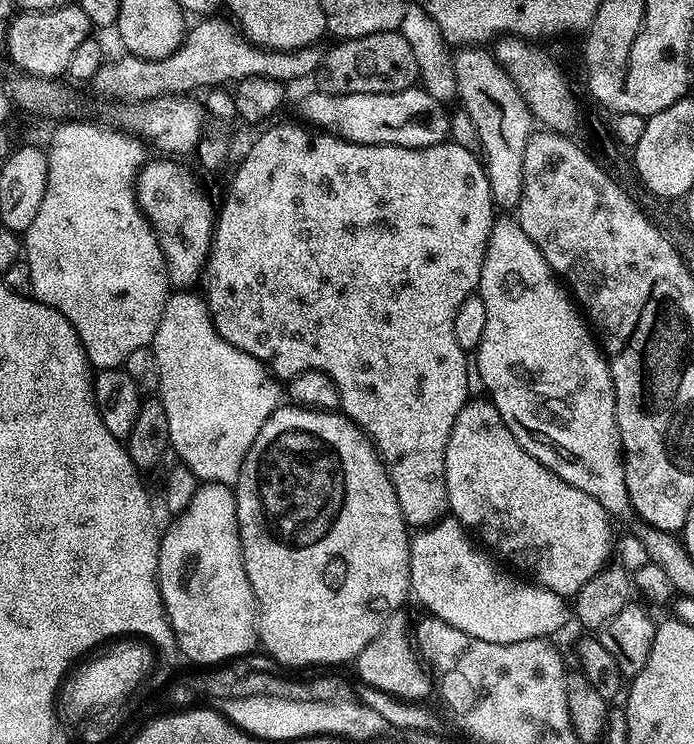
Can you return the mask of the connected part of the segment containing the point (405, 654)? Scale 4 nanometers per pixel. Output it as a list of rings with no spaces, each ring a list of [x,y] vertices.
[[[403,611],[395,612],[382,626],[382,630],[365,646],[355,658],[354,667],[359,683],[369,684],[388,695],[407,702],[424,702],[428,691],[433,691],[434,684],[426,671],[425,665],[414,651],[414,640],[410,635],[410,620]]]

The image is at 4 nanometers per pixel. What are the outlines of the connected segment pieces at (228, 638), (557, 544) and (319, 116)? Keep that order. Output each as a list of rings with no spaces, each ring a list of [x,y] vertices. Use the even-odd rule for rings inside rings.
[[[204,484],[197,487],[190,506],[175,517],[160,538],[158,570],[160,597],[164,599],[164,614],[172,623],[172,633],[176,636],[176,647],[181,657],[204,666],[220,666],[232,662],[235,656],[244,656],[258,648],[258,609],[256,595],[246,578],[236,494],[227,484]]]
[[[469,399],[462,406],[458,418],[454,418],[454,430],[450,430],[450,442],[446,442],[444,477],[448,512],[465,528],[477,528],[485,540],[483,543],[497,557],[516,559],[522,567],[532,568],[536,575],[533,576],[535,583],[543,588],[554,590],[565,598],[575,597],[578,589],[609,563],[613,521],[607,510],[597,500],[590,498],[590,494],[570,486],[570,482],[558,478],[558,474],[522,450],[518,438],[510,434],[508,427],[501,422],[498,410],[487,399]]]
[[[413,86],[401,92],[390,94],[330,94],[323,90],[315,90],[304,100],[304,112],[310,116],[315,127],[341,136],[355,144],[385,144],[386,146],[402,146],[403,148],[429,148],[435,144],[443,144],[448,136],[448,112],[441,101],[432,97],[424,87]]]

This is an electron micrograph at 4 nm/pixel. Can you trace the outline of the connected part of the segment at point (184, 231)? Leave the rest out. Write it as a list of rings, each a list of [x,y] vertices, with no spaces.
[[[147,163],[136,181],[137,199],[144,215],[152,223],[164,260],[168,264],[168,279],[177,289],[188,290],[201,279],[208,251],[212,248],[214,204],[196,194],[192,176],[180,164]]]

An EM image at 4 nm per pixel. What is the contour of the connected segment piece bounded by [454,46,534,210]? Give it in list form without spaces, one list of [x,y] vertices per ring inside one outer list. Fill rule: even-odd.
[[[480,46],[462,50],[454,56],[456,96],[464,103],[469,122],[476,127],[493,205],[497,209],[515,210],[520,207],[522,198],[522,162],[526,158],[526,144],[534,131],[534,117],[518,86],[514,86],[510,74],[506,74],[491,51]]]

